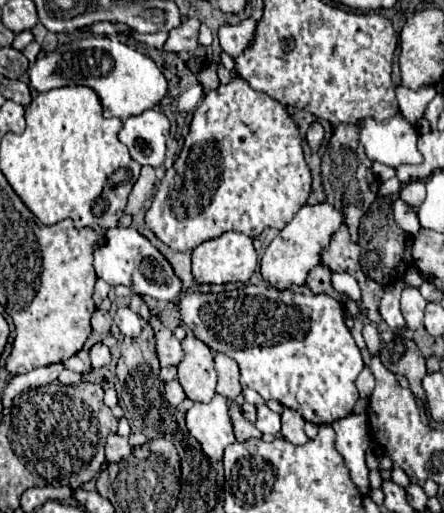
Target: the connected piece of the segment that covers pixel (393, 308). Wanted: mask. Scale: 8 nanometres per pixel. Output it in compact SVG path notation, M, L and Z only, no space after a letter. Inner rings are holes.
M395 282L391 286L385 288L385 296L381 300L381 316L383 320L387 322L387 326L391 330L399 330L399 328L405 328L405 320L403 320L403 314L399 310L399 298L401 298L401 292L403 292L403 286L401 282Z

